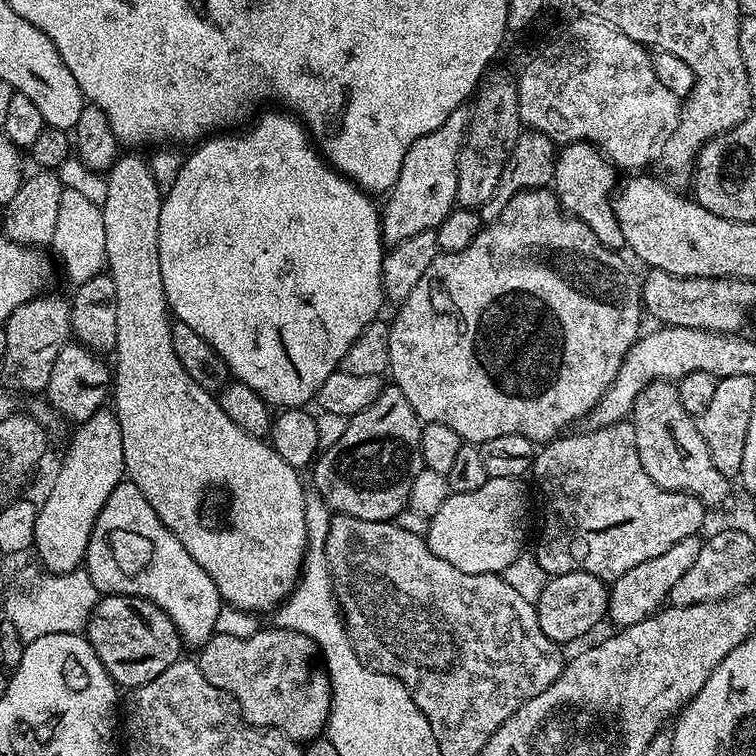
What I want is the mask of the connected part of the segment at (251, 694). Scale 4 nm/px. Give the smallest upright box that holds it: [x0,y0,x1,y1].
[198,626,332,742]

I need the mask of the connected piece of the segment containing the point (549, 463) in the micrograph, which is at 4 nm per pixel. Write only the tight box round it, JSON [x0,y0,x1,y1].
[531,420,706,582]

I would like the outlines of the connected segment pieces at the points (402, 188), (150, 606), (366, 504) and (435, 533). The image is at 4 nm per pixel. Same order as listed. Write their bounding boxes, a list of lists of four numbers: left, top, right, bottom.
[[380,107,469,245],[86,595,182,690],[314,386,425,521],[426,478,528,574]]

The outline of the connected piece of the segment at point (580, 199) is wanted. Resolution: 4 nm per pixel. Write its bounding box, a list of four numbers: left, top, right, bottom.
[554,142,624,250]

